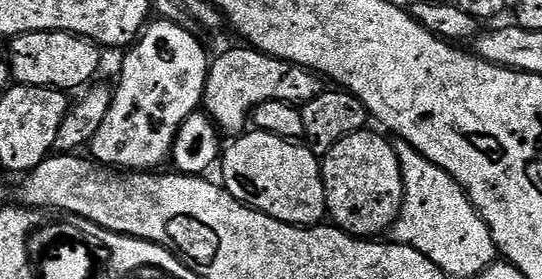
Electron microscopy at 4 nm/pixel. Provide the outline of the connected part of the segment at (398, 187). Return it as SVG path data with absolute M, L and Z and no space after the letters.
M366 128L339 140L331 152L323 156L321 162L321 179L325 185L325 209L332 225L348 230L350 234L356 234L359 238L372 239L390 229L393 221L397 219L397 213L401 211L403 200L403 172L399 164L397 147L384 133L376 134L373 128Z

